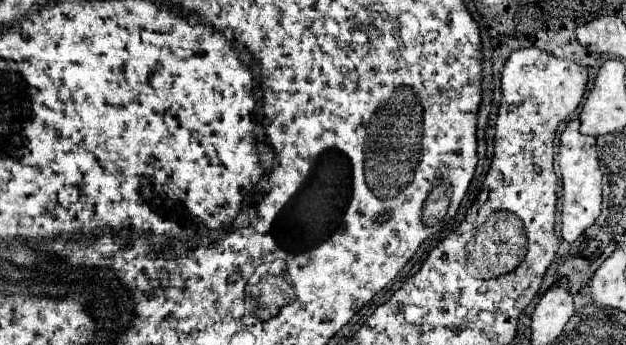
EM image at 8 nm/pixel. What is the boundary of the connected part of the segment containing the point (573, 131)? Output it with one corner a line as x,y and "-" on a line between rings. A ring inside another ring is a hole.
574,119
566,125
560,135
560,155
558,165
564,185
564,205
562,205
562,237
574,243
600,215
602,205
602,171
598,167
596,139
580,133
580,121

